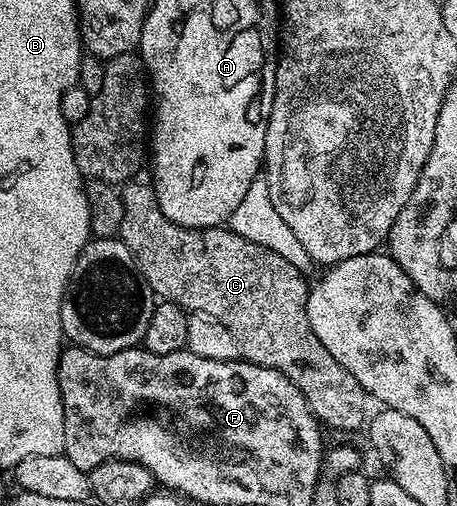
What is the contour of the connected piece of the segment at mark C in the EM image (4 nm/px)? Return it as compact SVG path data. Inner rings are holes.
M128 182L122 185L125 218L121 218L121 230L119 231L118 239L122 240L123 245L129 250L129 254L133 254L135 264L141 270L147 285L155 291L156 297L159 300L168 300L174 304L179 304L182 308L186 308L188 313L204 312L205 314L213 314L213 318L217 318L217 322L221 322L227 327L229 334L233 334L233 338L237 338L237 346L242 359L248 360L251 364L260 364L285 374L285 378L289 378L289 382L293 382L297 386L297 390L301 390L301 394L307 399L307 405L311 407L311 413L313 413L320 425L326 426L328 429L330 429L329 427L336 428L339 432L351 432L354 428L359 427L359 429L362 429L365 424L363 411L366 410L367 404L369 405L369 397L357 382L357 378L353 378L353 374L349 374L349 370L345 370L345 366L341 366L341 362L337 362L337 358L333 358L333 354L329 354L329 350L325 350L325 346L321 346L321 342L317 342L317 334L313 334L313 326L309 326L309 318L307 317L309 284L308 281L303 281L306 280L304 273L299 272L297 266L289 266L289 262L285 262L285 258L281 258L281 254L273 254L273 250L265 250L265 246L257 246L257 242L249 242L249 238L241 238L241 234L232 232L230 227L186 228L180 224L175 224L169 218L165 218L161 206L157 202L154 187L150 183L139 183Z

